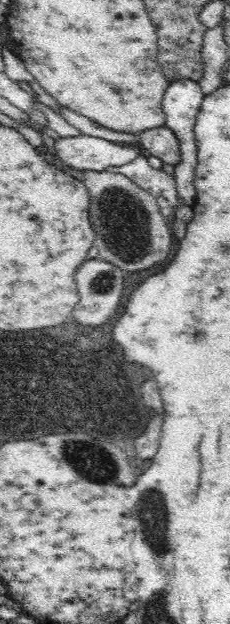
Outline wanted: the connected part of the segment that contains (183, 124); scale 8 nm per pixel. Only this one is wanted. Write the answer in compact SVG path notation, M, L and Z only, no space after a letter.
M178 77L169 84L162 99L162 108L166 115L166 127L172 129L180 141L181 163L175 166L175 182L177 182L177 192L184 203L193 206L197 199L197 188L195 188L195 169L197 169L197 147L196 135L194 135L194 123L196 115L200 110L202 99L207 95L203 88L189 78Z

